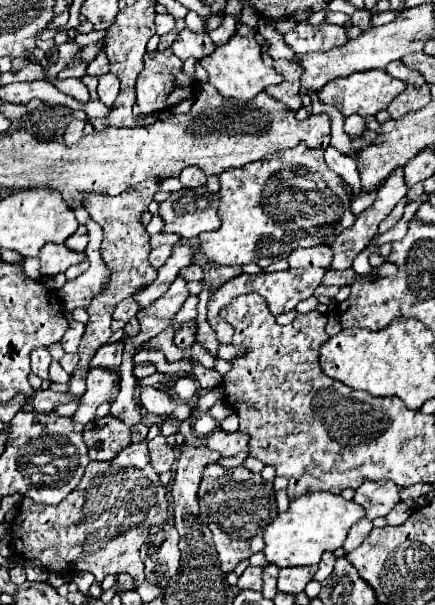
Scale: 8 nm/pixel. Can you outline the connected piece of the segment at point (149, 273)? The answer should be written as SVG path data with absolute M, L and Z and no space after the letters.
M149 179L145 183L139 183L127 191L123 191L117 197L107 197L107 195L87 195L85 197L85 209L91 215L91 219L95 223L101 225L103 229L103 243L101 243L101 257L107 263L107 267L111 269L111 277L107 281L107 287L93 299L93 303L87 307L89 313L89 323L87 329L83 333L81 345L79 345L79 363L77 369L71 375L69 381L69 393L75 397L81 397L85 391L85 377L89 371L89 361L95 355L95 351L105 345L111 337L111 313L115 309L115 305L125 299L131 297L135 291L139 291L141 287L149 285L155 275L157 269L153 269L147 261L149 257L149 235L145 231L145 225L141 223L141 213L147 209L147 205L153 201L153 195L157 193L157 179Z

